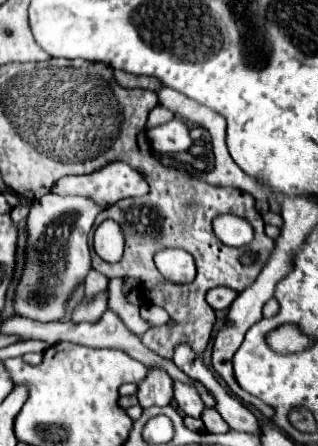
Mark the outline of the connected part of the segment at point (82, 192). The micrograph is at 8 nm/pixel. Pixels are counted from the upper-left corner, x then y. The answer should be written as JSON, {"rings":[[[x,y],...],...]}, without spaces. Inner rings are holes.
{"rings":[[[112,162],[90,174],[72,174],[60,178],[52,190],[58,196],[84,196],[96,200],[100,208],[108,208],[122,198],[144,196],[148,184],[142,174],[124,162]]]}

